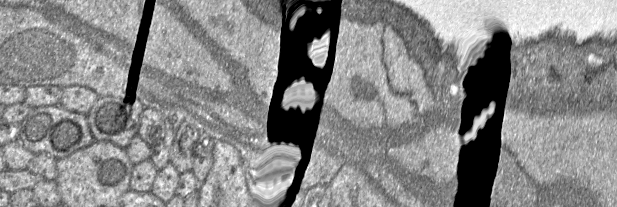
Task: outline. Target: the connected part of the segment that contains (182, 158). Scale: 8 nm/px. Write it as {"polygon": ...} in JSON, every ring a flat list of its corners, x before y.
{"polygon":[[184,122,175,132,171,147,170,164,179,174,192,171,193,148,198,148,197,142,200,138,199,130,193,124]]}

